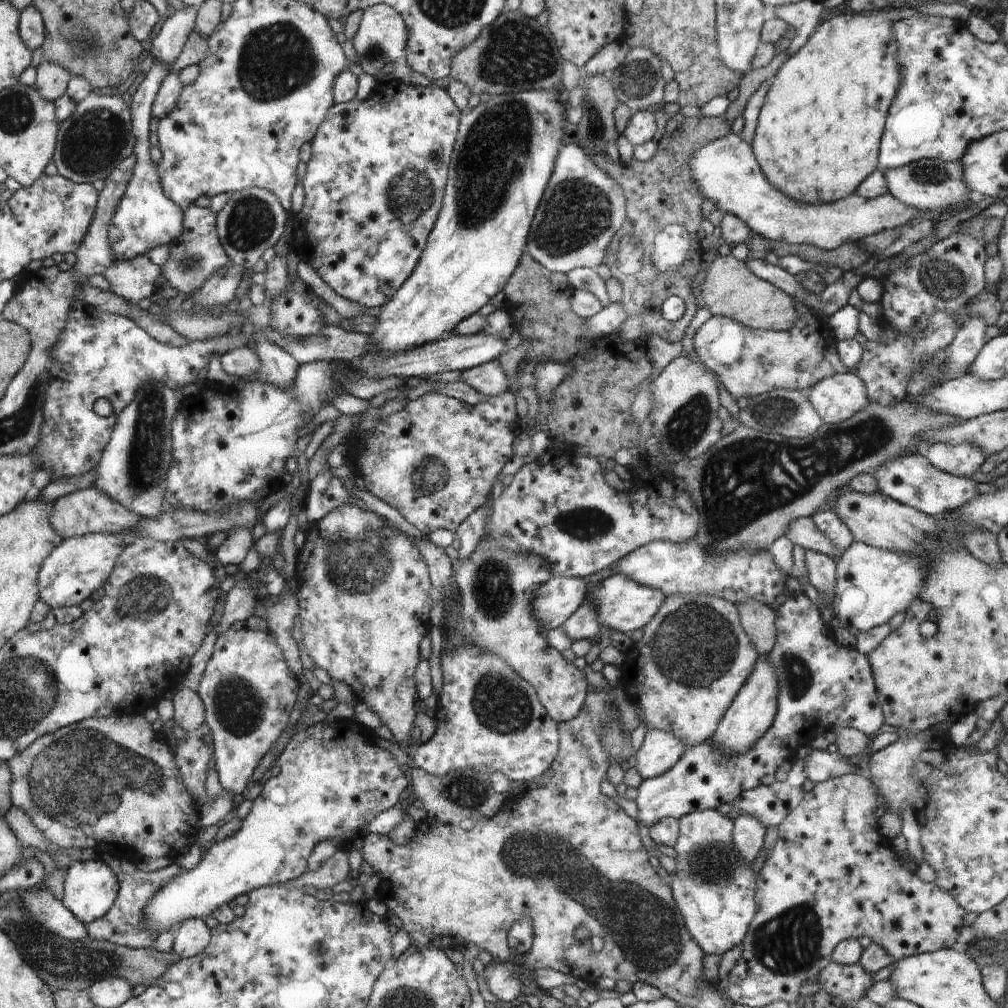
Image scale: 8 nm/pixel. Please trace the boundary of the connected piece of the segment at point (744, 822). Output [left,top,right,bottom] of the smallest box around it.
[733,815,767,863]

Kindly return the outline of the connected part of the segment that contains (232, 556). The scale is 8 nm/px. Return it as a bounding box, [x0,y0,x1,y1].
[216,527,253,566]

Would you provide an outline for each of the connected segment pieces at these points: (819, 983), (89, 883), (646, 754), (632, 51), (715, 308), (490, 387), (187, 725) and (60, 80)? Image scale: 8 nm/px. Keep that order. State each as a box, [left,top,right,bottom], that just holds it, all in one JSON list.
[[812,960,874,1002],[64,858,120,924],[635,729,686,779],[608,47,665,112],[701,255,798,331],[462,360,510,397],[173,687,205,734],[36,60,74,102]]

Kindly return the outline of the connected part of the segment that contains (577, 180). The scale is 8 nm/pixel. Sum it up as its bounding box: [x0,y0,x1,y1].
[525,142,626,274]

